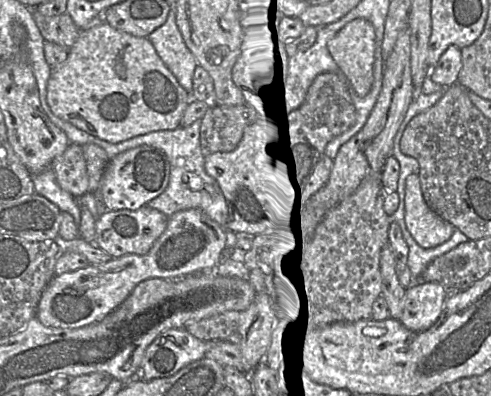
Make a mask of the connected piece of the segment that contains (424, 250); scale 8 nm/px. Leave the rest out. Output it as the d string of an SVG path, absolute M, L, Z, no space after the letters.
M399 195L399 206L392 218L400 225L404 239L408 244L409 254L407 264L410 268L410 272L413 276L419 277L430 262L436 257L450 251L458 244L466 241L468 236L459 227L456 227L448 240L429 247L423 246L406 225L404 198L405 195Z

